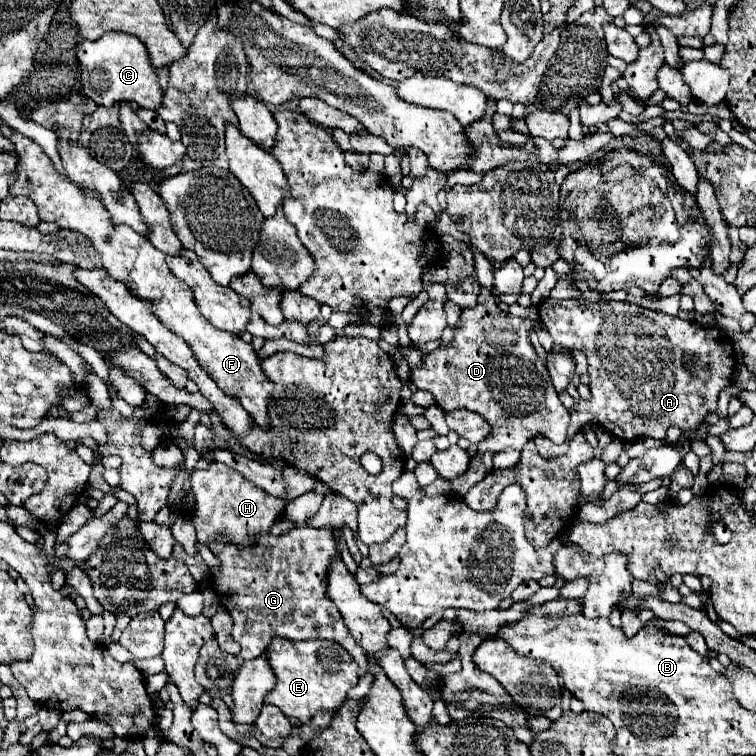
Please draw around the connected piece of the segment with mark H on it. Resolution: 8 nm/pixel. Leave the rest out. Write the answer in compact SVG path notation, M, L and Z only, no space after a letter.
M211 463L207 469L197 469L191 483L195 493L195 511L191 519L197 529L197 539L203 545L217 535L225 535L233 543L249 547L257 535L269 533L271 523L275 523L285 509L283 499L267 495L261 487L255 487L255 483L247 481L243 475L231 471L231 467L223 463Z

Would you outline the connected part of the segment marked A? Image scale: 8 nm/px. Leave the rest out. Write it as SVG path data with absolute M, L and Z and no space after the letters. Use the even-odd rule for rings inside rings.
M583 299L553 305L547 301L539 307L539 317L555 339L553 351L579 349L587 355L591 369L591 399L577 401L575 409L571 409L566 442L555 445L545 437L535 439L539 455L547 459L566 452L575 433L587 423L611 431L621 441L639 437L665 439L671 425L697 429L707 415L717 411L719 393L731 385L737 365L733 343L723 329L703 329L697 323L639 305L615 301L585 303ZM683 351L695 353L695 375L683 369Z

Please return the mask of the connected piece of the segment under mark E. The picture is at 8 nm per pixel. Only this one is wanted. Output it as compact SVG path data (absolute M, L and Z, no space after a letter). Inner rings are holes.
M273 637L269 647L265 649L265 657L277 677L277 683L271 693L267 693L265 703L279 707L283 715L299 723L311 721L313 713L317 711L337 709L345 701L347 691L357 685L359 667L341 645L329 641L329 655L323 653L323 647L325 643L317 639L291 641L283 637Z

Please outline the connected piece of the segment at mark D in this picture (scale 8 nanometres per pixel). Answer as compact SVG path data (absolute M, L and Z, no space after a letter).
M481 287L477 305L473 309L463 309L453 341L425 355L421 361L421 367L415 367L411 371L411 381L415 383L415 387L429 391L437 407L441 407L443 411L455 411L455 409L475 411L493 425L493 433L483 443L479 443L481 453L485 453L487 449L497 453L505 447L523 449L523 445L535 437L535 425L547 425L545 421L539 423L541 421L539 417L547 417L545 409L549 409L549 395L545 393L549 391L553 393L553 389L547 389L551 387L551 377L547 375L543 361L539 359L533 345L529 343L529 331L533 327L535 327L535 321L531 319L521 319L509 313L503 313L497 307L493 293Z

